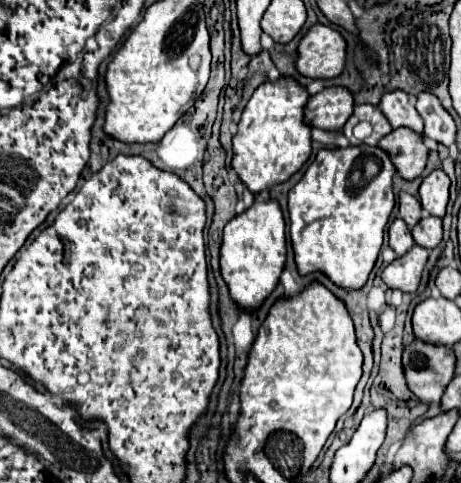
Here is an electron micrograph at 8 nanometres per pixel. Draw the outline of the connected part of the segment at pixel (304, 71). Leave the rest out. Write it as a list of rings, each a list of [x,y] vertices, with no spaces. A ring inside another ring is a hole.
[[[314,24],[298,44],[296,68],[306,78],[336,78],[344,70],[346,42],[338,30]]]

